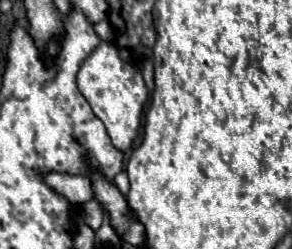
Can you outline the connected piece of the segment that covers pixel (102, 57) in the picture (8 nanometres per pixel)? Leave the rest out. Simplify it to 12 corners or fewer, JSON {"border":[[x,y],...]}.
{"border":[[101,42],[77,86],[127,150],[149,96],[141,70]]}

